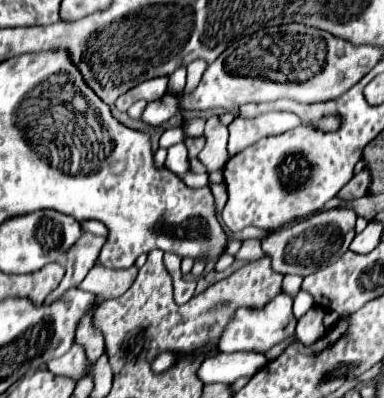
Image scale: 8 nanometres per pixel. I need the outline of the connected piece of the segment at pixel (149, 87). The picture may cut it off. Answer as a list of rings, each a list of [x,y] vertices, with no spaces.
[[[163,76],[163,78],[153,78],[153,80],[149,80],[149,82],[143,82],[143,84],[131,88],[127,94],[119,96],[117,102],[115,102],[115,106],[117,106],[121,112],[127,112],[129,106],[135,104],[137,100],[147,100],[147,102],[151,102],[151,100],[161,98],[165,92],[167,92],[167,78],[165,78],[165,76]]]

